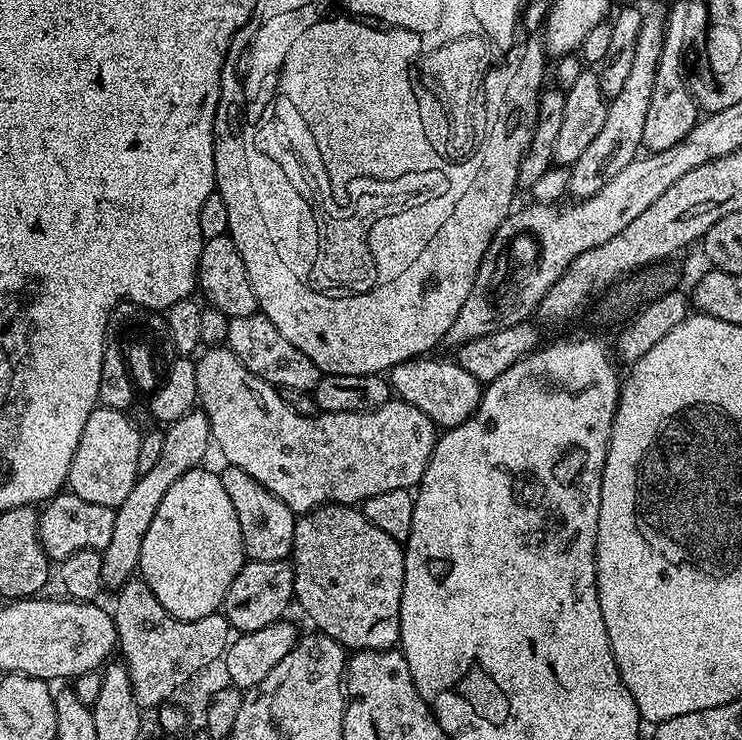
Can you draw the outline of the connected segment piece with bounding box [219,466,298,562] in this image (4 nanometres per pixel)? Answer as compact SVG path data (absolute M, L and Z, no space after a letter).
M225 467L225 472L219 473L222 486L226 486L226 494L230 494L230 502L234 502L234 514L238 514L238 526L242 526L242 542L244 554L248 560L261 560L262 562L274 562L275 560L288 560L292 554L294 542L294 526L297 513L286 506L266 486L254 482L246 470Z

